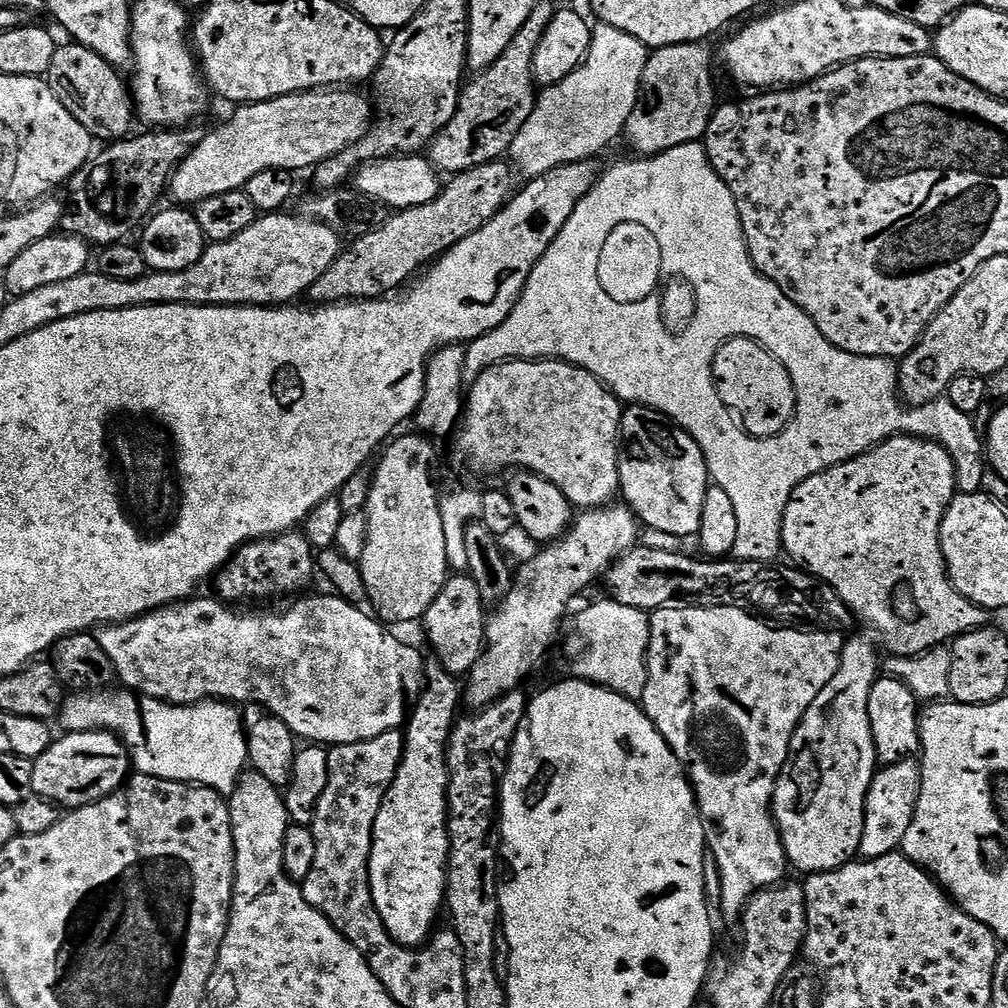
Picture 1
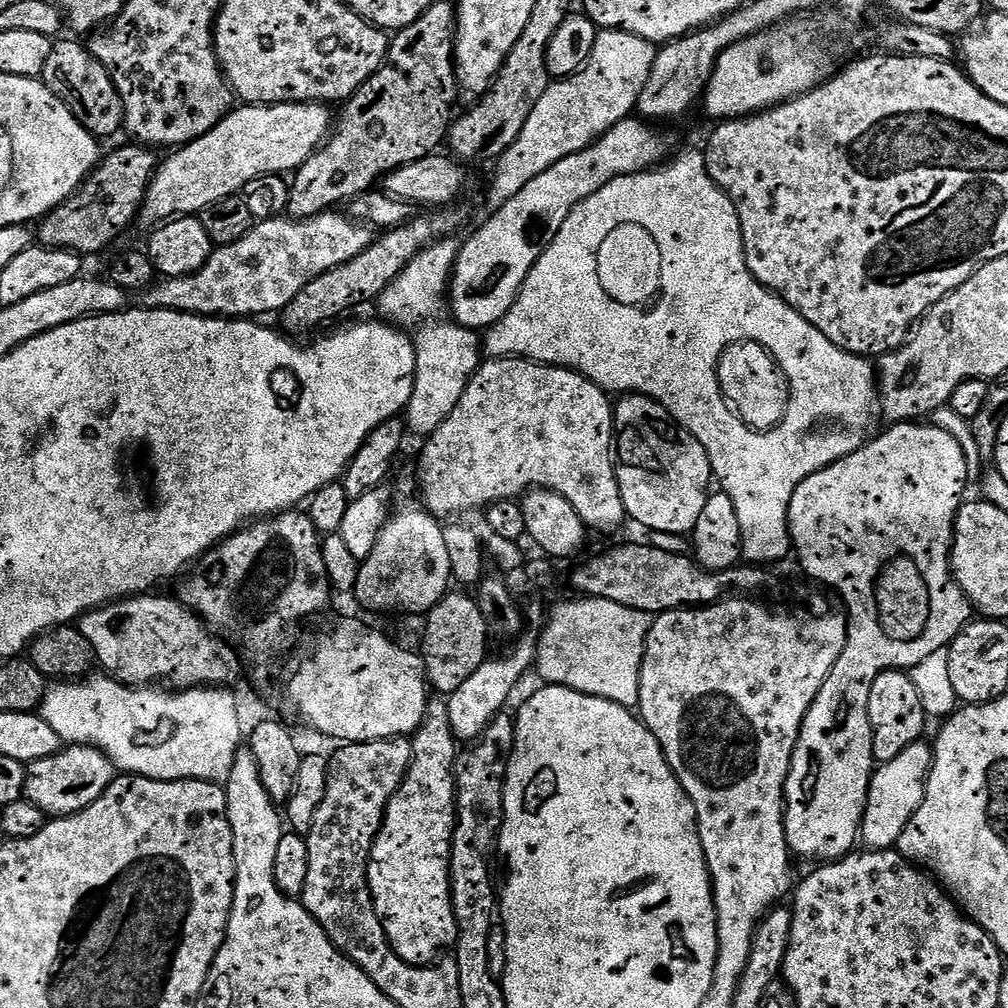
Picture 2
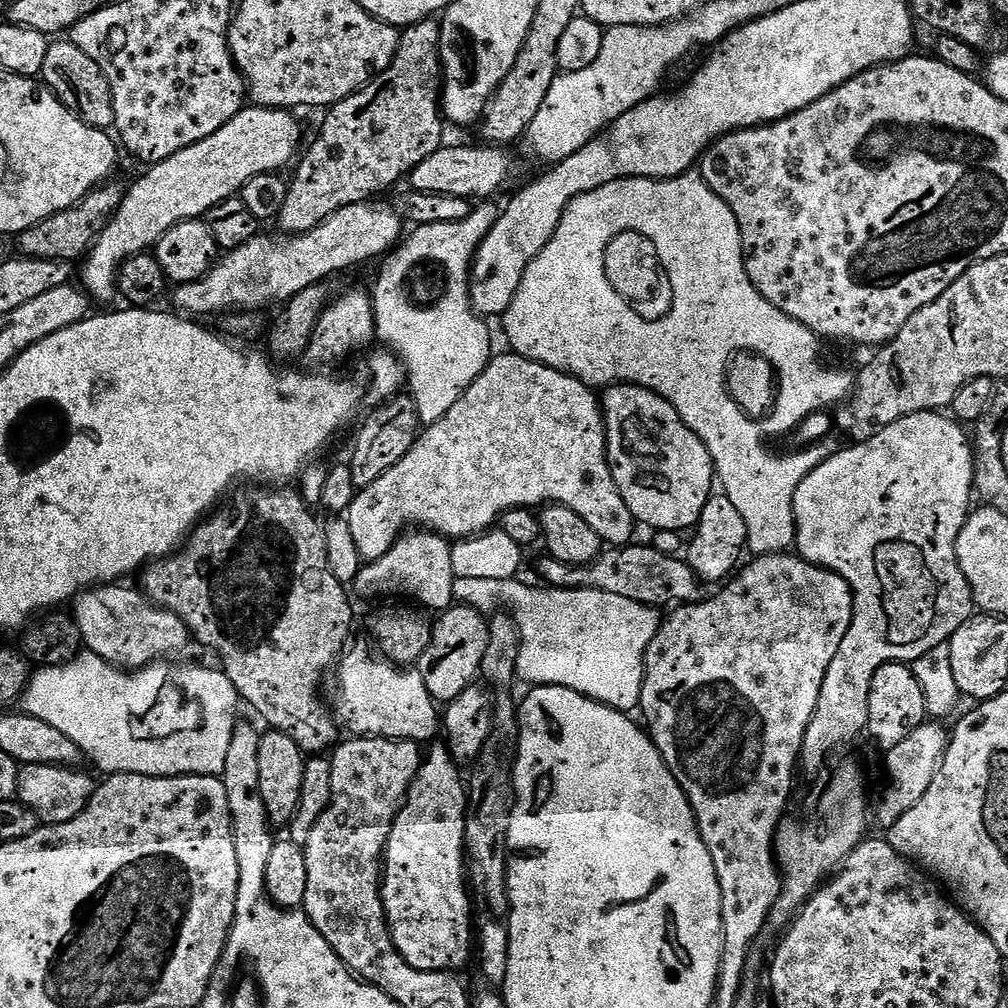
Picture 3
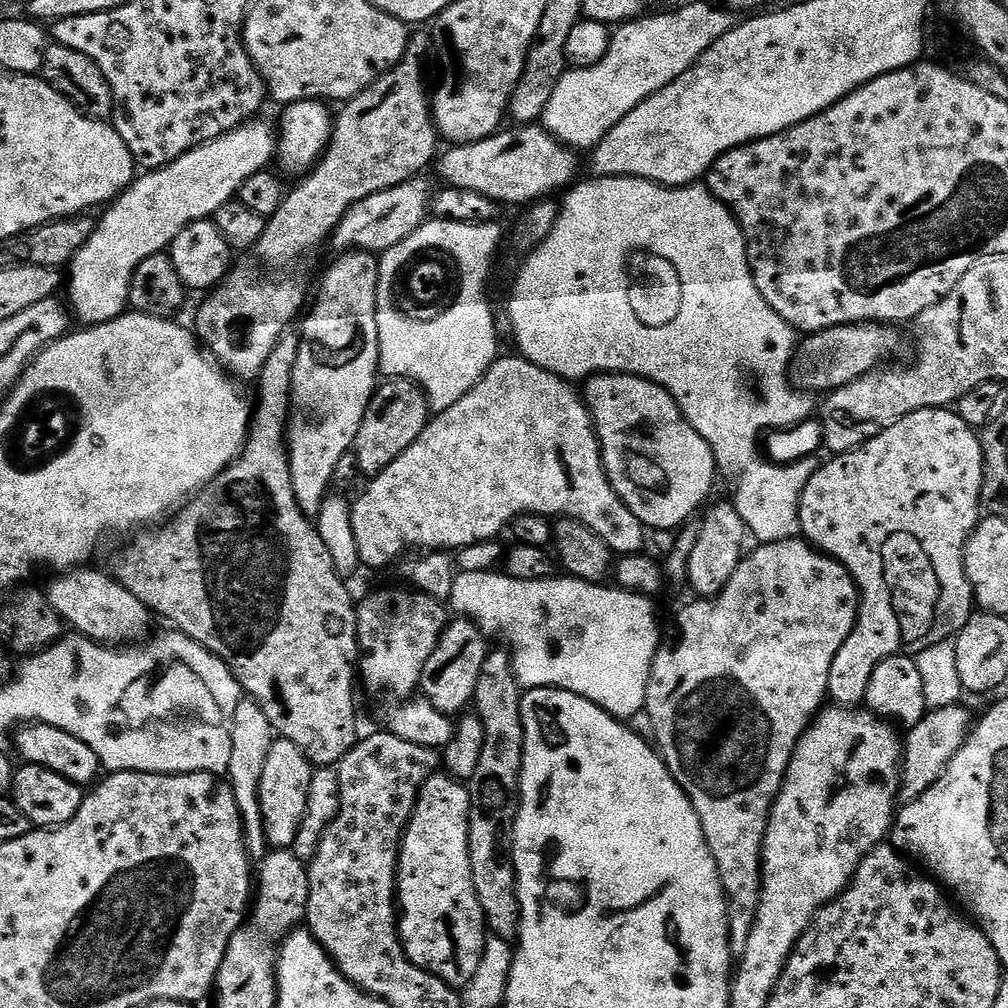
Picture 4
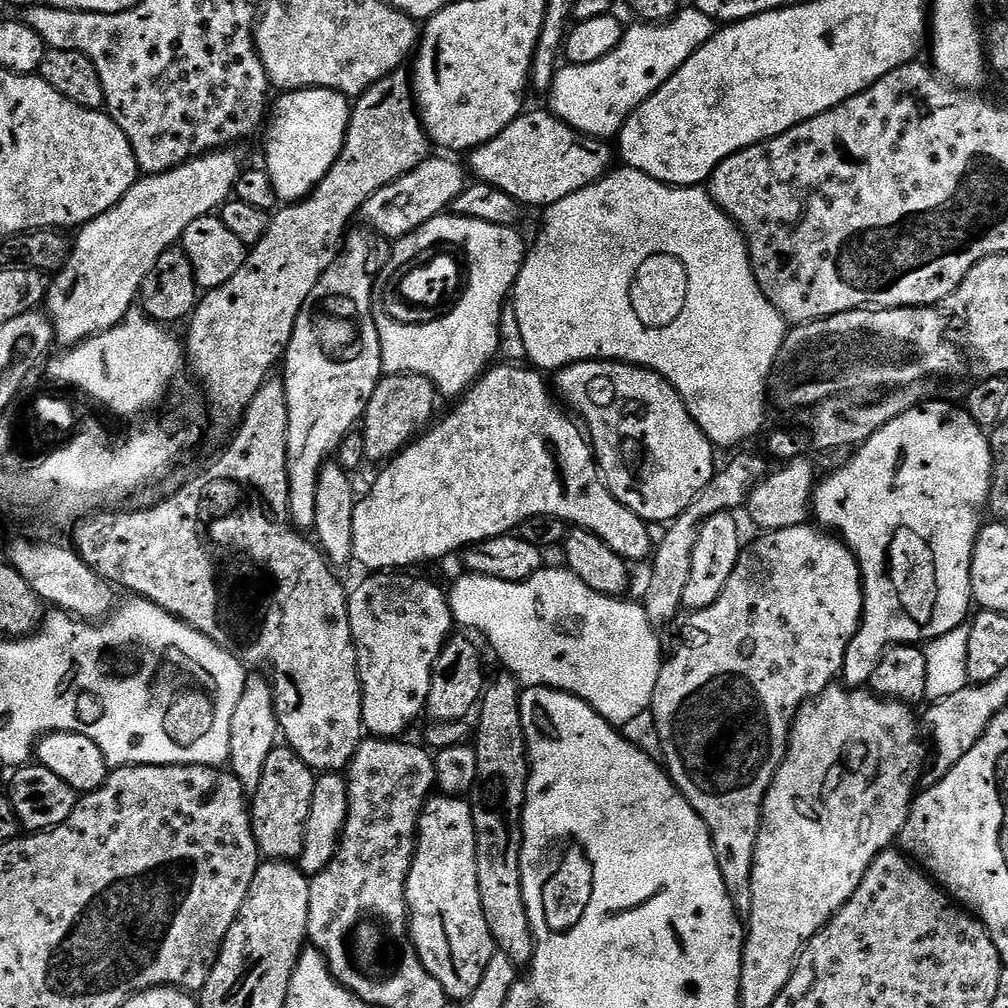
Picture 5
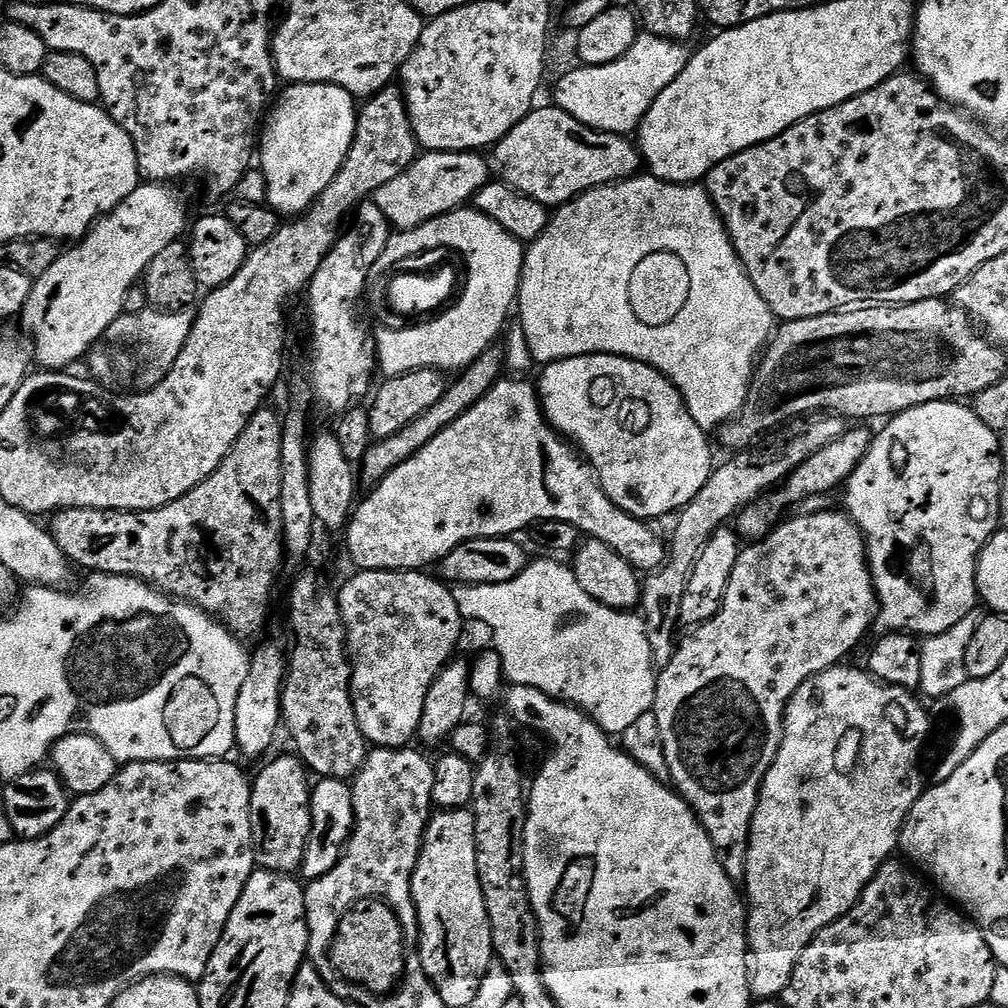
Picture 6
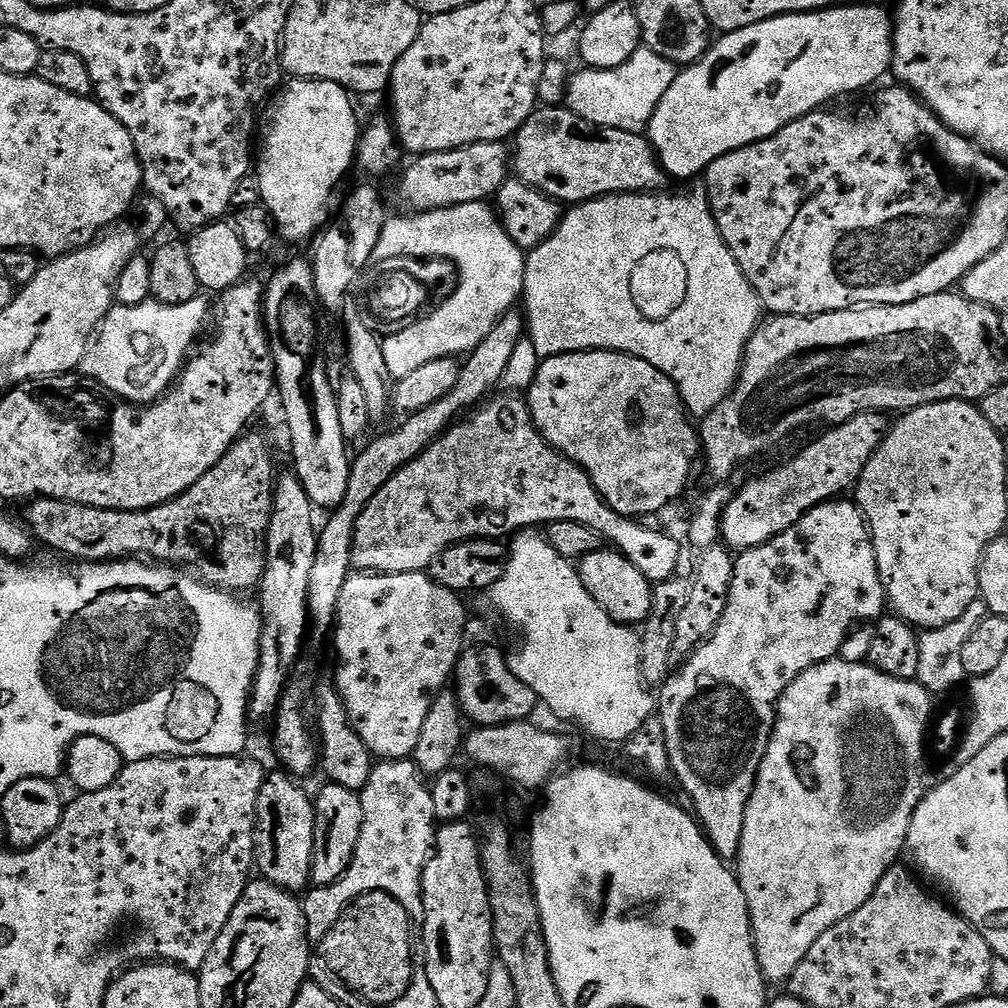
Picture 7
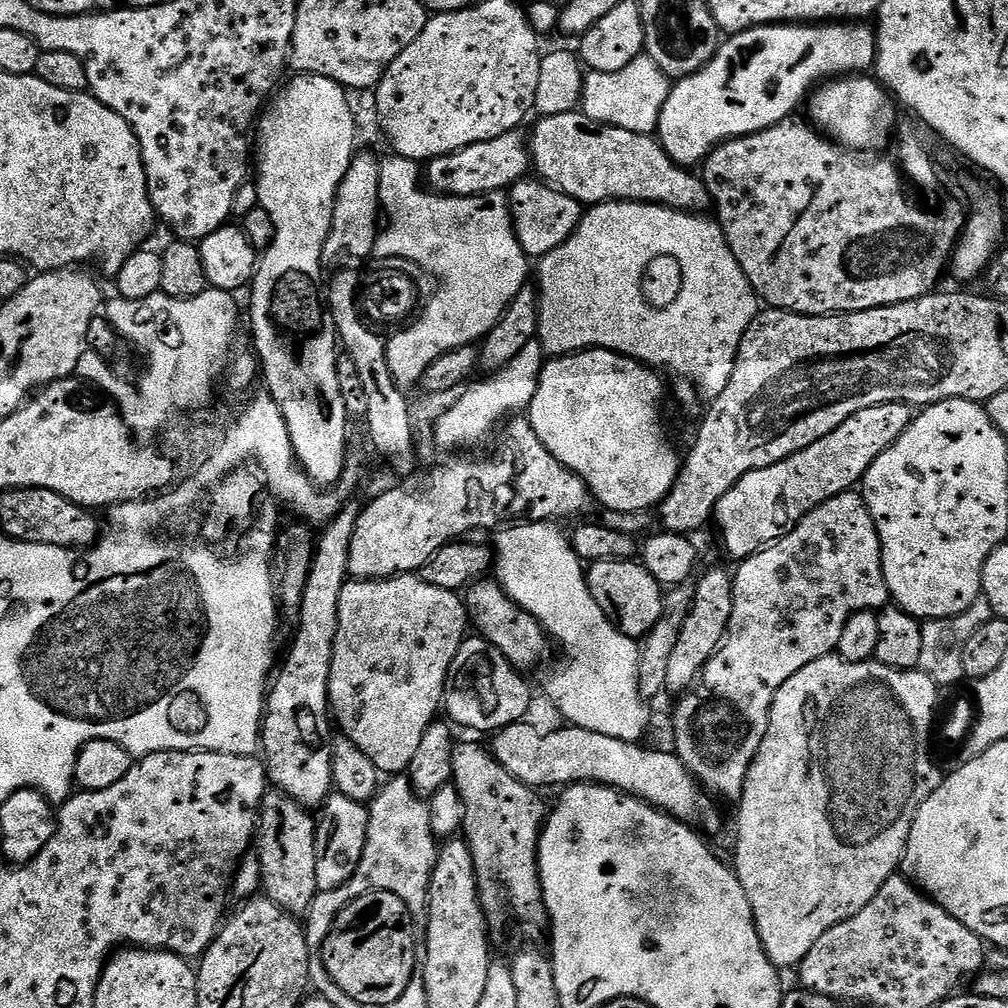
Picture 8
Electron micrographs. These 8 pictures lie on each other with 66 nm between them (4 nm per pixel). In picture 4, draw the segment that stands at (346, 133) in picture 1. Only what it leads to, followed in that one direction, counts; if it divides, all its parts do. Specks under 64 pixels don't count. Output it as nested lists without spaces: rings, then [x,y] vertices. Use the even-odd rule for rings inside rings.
[[[245,122],[234,130],[224,132],[218,138],[206,142],[202,146],[190,149],[182,158],[170,162],[165,168],[145,171],[137,175],[132,183],[103,209],[104,217],[96,220],[94,234],[78,250],[66,272],[66,304],[71,315],[76,316],[84,326],[105,324],[125,315],[130,294],[130,278],[134,278],[134,270],[159,252],[168,252],[174,238],[182,234],[187,224],[215,217],[217,210],[226,202],[230,202],[239,193],[242,182],[250,178],[250,174],[265,171],[273,163],[276,155],[277,133],[268,124]]]

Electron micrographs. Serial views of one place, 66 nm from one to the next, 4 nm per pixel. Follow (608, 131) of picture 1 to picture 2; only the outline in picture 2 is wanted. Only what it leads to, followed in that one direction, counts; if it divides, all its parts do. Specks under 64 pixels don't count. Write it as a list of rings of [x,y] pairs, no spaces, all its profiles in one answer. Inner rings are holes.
[[[616,28],[597,31],[588,63],[573,76],[549,83],[546,94],[538,98],[538,106],[530,110],[522,134],[518,134],[516,141],[498,157],[497,164],[500,165],[484,200],[485,213],[491,214],[506,206],[506,202],[526,186],[526,182],[534,182],[534,178],[550,170],[554,162],[562,162],[562,158],[589,148],[619,120],[629,119],[640,103],[642,86],[646,78],[650,78],[657,51],[657,45],[629,32],[620,32]]]

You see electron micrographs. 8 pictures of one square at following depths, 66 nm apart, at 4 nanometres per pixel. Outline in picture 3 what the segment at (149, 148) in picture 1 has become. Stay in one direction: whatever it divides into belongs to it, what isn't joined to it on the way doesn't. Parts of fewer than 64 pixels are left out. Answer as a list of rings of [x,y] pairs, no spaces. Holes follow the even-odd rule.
[[[112,183],[101,184],[99,188],[86,194],[86,198],[82,198],[80,203],[75,204],[73,208],[62,210],[42,222],[38,222],[38,226],[30,226],[30,230],[19,233],[19,255],[29,260],[83,261],[87,257],[88,251],[91,250],[92,243],[100,237],[102,230],[106,230],[106,226],[119,210],[120,203],[124,201],[125,189]]]

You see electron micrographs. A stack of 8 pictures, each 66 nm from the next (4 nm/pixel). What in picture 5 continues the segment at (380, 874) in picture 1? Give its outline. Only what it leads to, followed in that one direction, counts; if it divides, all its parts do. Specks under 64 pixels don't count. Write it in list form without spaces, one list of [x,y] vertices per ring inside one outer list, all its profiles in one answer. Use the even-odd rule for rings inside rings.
[[[432,794],[425,800],[424,809],[420,811],[420,827],[416,833],[416,851],[412,853],[412,865],[410,866],[410,874],[406,878],[404,897],[408,903],[408,934],[412,938],[413,946],[416,947],[416,953],[422,962],[422,966],[434,978],[438,978],[438,982],[442,982],[442,990],[446,990],[446,994],[453,1002],[463,1002],[466,998],[470,998],[470,994],[474,994],[474,989],[482,982],[482,974],[486,971],[487,963],[490,962],[490,958],[498,949],[496,943],[492,940],[490,926],[486,926],[486,914],[482,914],[482,894],[478,894],[474,814],[472,813],[472,805],[467,799],[458,796]]]

